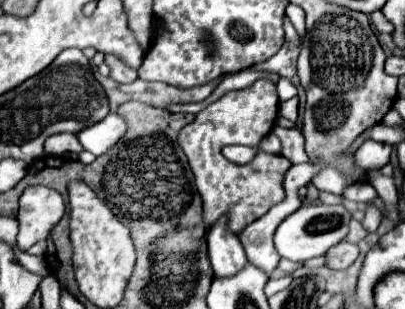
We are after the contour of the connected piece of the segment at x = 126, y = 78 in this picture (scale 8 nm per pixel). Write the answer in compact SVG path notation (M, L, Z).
M109 53L109 55L105 55L105 63L107 63L109 69L111 69L109 77L115 79L117 83L131 83L131 81L137 79L137 69L131 69L121 57Z

